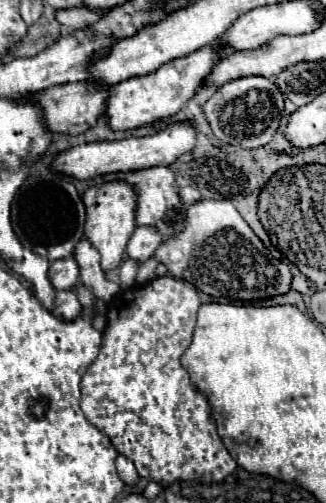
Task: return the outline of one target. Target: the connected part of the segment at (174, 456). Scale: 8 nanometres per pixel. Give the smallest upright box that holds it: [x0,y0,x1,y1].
[81,275,237,487]

